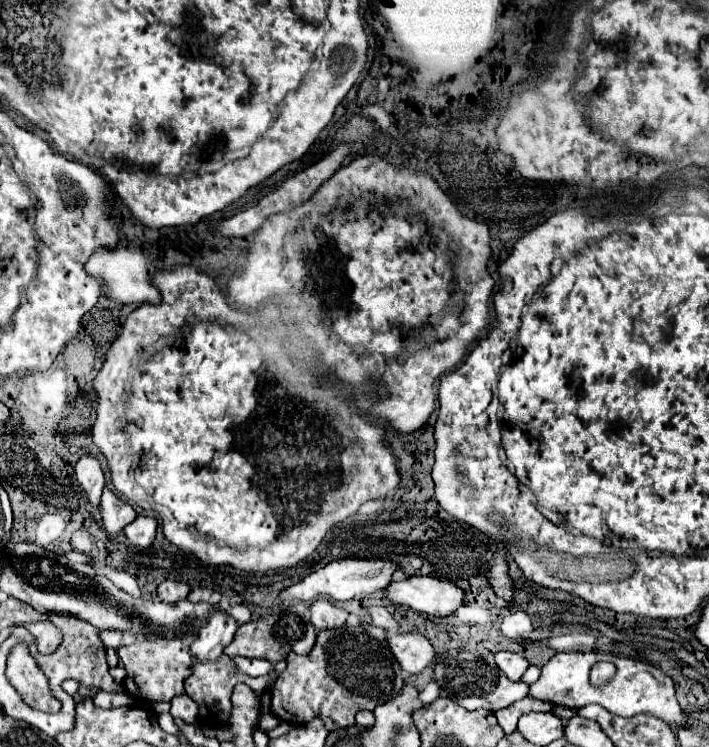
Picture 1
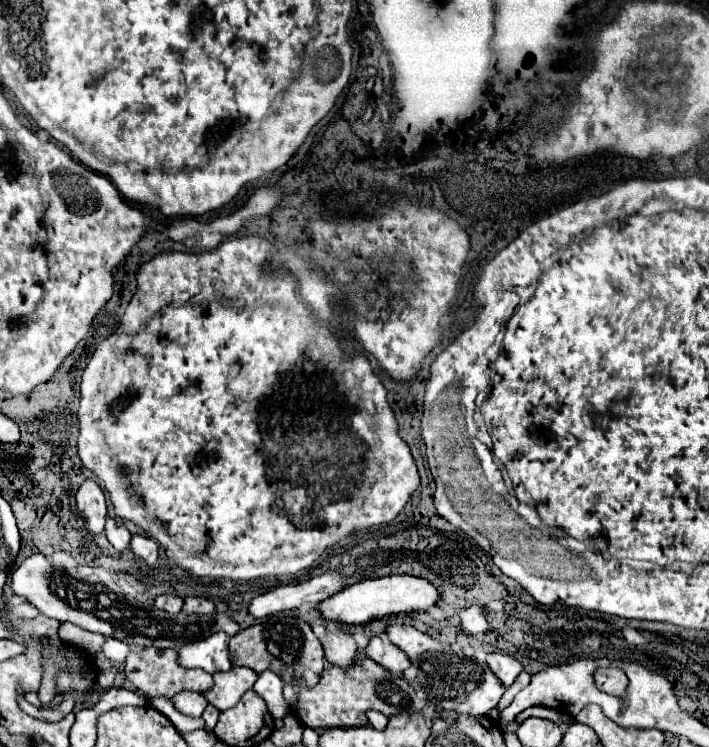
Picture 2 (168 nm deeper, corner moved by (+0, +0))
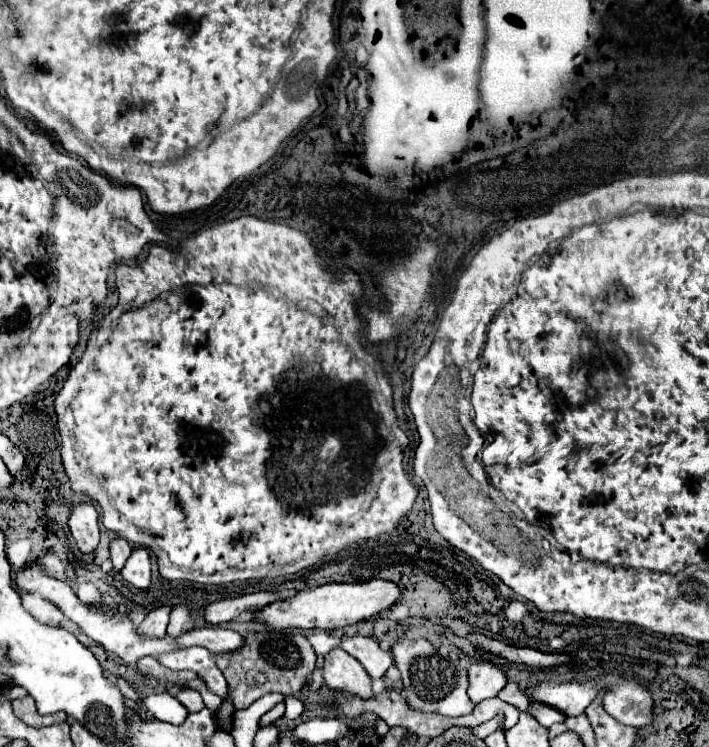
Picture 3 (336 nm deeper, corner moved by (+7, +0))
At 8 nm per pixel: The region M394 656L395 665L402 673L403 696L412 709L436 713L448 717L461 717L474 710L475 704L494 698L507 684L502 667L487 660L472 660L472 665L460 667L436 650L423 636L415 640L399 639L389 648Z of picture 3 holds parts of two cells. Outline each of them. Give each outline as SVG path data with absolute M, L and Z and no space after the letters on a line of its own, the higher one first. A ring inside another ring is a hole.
M423 636L415 640L399 639L389 648L394 656L395 665L402 673L403 696L407 705L412 709L423 712L436 713L448 717L461 717L472 713L475 703L468 697L467 668L450 659L440 657L443 655L436 650Z
M472 660L466 665L468 678L468 697L475 704L494 698L507 684L502 667L495 666L487 660Z

